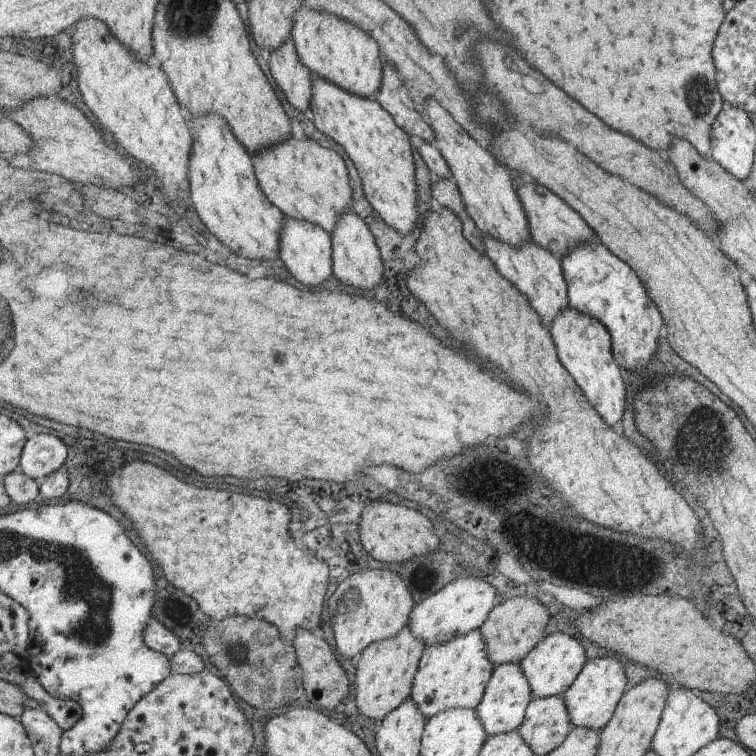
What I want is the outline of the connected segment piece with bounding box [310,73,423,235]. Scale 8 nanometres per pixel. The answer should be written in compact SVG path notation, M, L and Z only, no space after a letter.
M318 73L313 74L312 83L310 109L315 126L343 146L351 157L361 175L365 196L374 206L379 219L393 226L400 234L409 234L423 209L417 201L417 166L409 134L397 126L392 113L382 108L377 100L347 92Z

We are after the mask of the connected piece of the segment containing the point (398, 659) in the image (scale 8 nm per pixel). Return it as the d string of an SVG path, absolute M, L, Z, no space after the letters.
M405 626L397 636L389 640L381 640L372 644L362 656L356 661L357 670L355 677L356 684L356 704L361 716L368 721L383 720L391 714L395 708L400 707L412 694L412 688L418 667L420 666L421 657L424 655L426 648L425 640L417 638L409 626Z

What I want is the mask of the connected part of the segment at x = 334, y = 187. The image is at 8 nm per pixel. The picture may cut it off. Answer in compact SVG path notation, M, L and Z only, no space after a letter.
M291 136L289 140L261 150L253 157L261 188L285 216L309 220L332 234L341 214L352 208L353 187L345 160L335 149L321 146L321 143L306 136L300 139Z

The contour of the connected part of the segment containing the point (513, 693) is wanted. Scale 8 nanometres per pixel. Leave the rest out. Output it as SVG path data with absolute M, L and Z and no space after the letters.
M509 662L496 668L485 691L485 698L477 707L477 714L481 716L481 722L489 737L519 728L525 722L525 714L533 698L533 688L529 684L529 676L526 676L525 670L521 668L521 662Z

